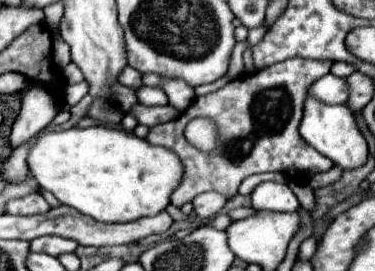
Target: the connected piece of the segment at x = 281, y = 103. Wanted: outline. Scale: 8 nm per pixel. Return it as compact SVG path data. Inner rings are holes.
M300 57L270 65L258 73L236 77L226 87L210 95L196 97L178 119L152 127L146 141L176 151L186 167L180 187L172 193L172 205L182 207L204 191L216 191L232 199L240 183L256 173L282 171L288 177L296 177L326 171L326 157L302 139L298 125L302 121L306 91L310 83L326 75L330 67L332 61L314 61ZM196 117L206 117L216 123L218 143L212 153L204 153L192 147L184 137L184 127Z

